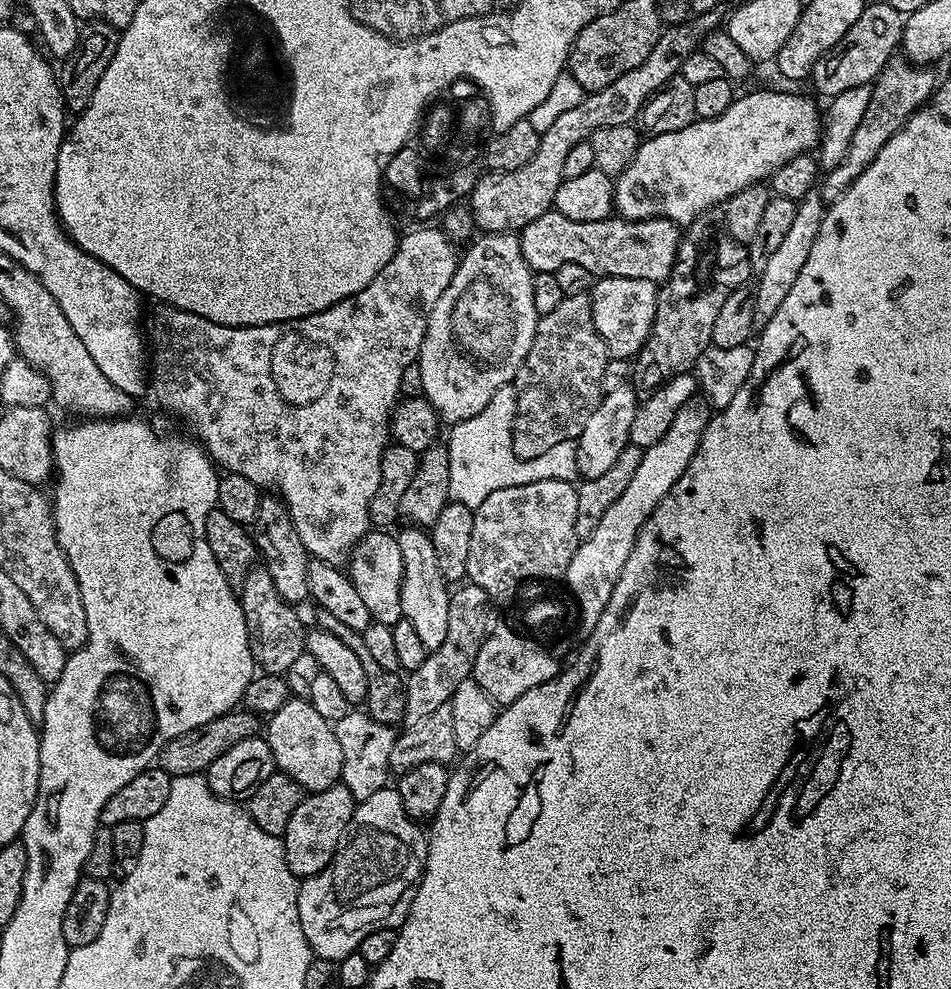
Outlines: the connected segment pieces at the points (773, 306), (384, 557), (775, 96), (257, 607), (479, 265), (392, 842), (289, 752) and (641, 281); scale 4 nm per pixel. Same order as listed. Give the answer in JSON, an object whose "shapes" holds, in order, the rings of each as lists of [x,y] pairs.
{"shapes":[[[[810,191],[798,201],[794,223],[790,226],[790,231],[786,233],[784,241],[778,245],[778,251],[769,258],[766,266],[762,266],[757,279],[760,281],[754,284],[756,293],[754,322],[757,326],[770,322],[770,318],[774,318],[774,314],[778,314],[778,306],[782,306],[786,294],[790,294],[790,289],[794,287],[794,281],[802,271],[802,266],[806,266],[806,258],[810,258],[810,249],[814,247],[814,238],[818,238],[818,230],[822,230],[825,211],[826,201],[819,191]]],[[[370,530],[352,548],[352,555],[346,561],[348,577],[354,582],[354,590],[362,597],[366,610],[370,610],[373,621],[378,624],[397,624],[402,619],[402,550],[398,550],[398,542],[388,530]]],[[[748,92],[745,96],[744,93],[737,95],[731,106],[722,114],[718,114],[718,118],[710,118],[709,120],[697,118],[693,124],[686,126],[682,130],[678,130],[674,134],[658,134],[657,136],[648,136],[641,139],[640,149],[634,154],[630,166],[626,166],[624,173],[615,181],[615,211],[626,220],[673,220],[678,226],[687,226],[697,216],[708,211],[709,208],[723,205],[724,201],[728,200],[734,194],[738,194],[738,190],[746,190],[746,186],[754,186],[755,184],[767,181],[779,167],[784,166],[786,162],[790,162],[790,158],[798,158],[799,156],[811,153],[819,145],[821,127],[821,109],[816,109],[815,102],[807,100],[804,96],[794,96],[790,92]]],[[[254,566],[246,574],[243,584],[239,585],[240,605],[246,618],[248,641],[252,647],[252,659],[265,673],[288,674],[306,652],[306,627],[293,605],[288,604],[274,590],[274,580],[268,569]]],[[[489,232],[487,234],[480,234],[467,245],[466,249],[468,249],[468,253],[466,253],[465,256],[463,253],[463,255],[459,257],[456,273],[450,282],[450,286],[446,286],[442,298],[438,298],[434,310],[428,315],[426,334],[424,335],[424,341],[420,347],[418,357],[418,363],[422,370],[422,386],[424,387],[422,395],[425,400],[432,403],[434,410],[440,415],[441,421],[448,426],[462,422],[466,418],[474,418],[474,414],[478,414],[478,410],[483,410],[486,406],[486,402],[490,402],[490,398],[494,398],[494,390],[498,390],[502,386],[506,386],[515,381],[516,371],[522,366],[526,354],[530,354],[530,346],[534,342],[536,321],[538,319],[536,311],[534,310],[534,282],[532,281],[534,273],[524,261],[519,235],[510,232]]],[[[384,787],[365,801],[357,803],[344,839],[340,841],[340,848],[326,870],[300,880],[298,922],[302,922],[302,934],[306,934],[313,957],[339,962],[359,949],[366,934],[383,928],[399,929],[414,902],[420,879],[424,877],[427,857],[425,829],[408,817],[395,787]]],[[[289,698],[277,712],[269,715],[266,739],[274,754],[277,769],[286,773],[305,792],[321,792],[330,786],[341,783],[343,774],[342,747],[335,738],[333,725],[308,699]]],[[[601,276],[590,289],[594,326],[614,360],[631,361],[642,350],[654,326],[656,303],[660,293],[657,281],[646,278]]]]}

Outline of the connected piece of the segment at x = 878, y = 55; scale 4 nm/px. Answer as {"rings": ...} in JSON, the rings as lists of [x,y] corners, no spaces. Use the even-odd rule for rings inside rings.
{"rings":[[[886,2],[869,3],[862,10],[862,18],[846,30],[846,35],[838,41],[838,46],[830,46],[818,62],[814,62],[810,84],[813,84],[824,98],[842,94],[842,90],[854,90],[854,86],[871,84],[882,69],[887,68],[897,55],[904,38],[905,13],[894,10]]]}

